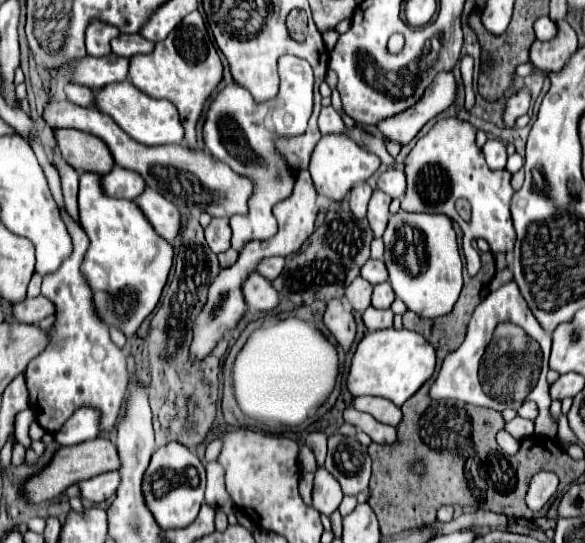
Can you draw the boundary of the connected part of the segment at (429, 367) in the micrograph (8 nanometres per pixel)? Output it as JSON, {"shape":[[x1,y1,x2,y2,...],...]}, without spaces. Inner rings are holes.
{"shape":[[378,330,368,332,360,340,350,372,348,372,348,390,352,396,380,396,392,400,396,406,402,406,412,398,424,382,432,378,436,370,436,352,430,342,412,330]]}

